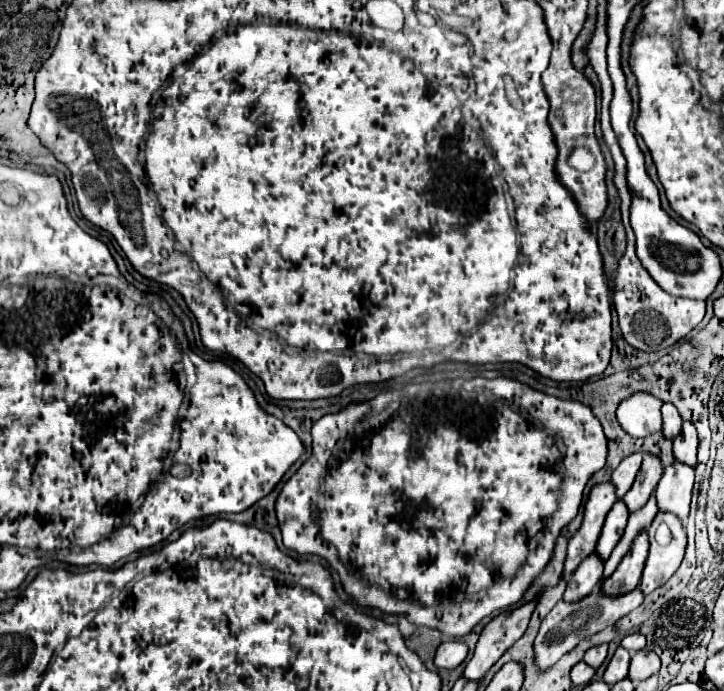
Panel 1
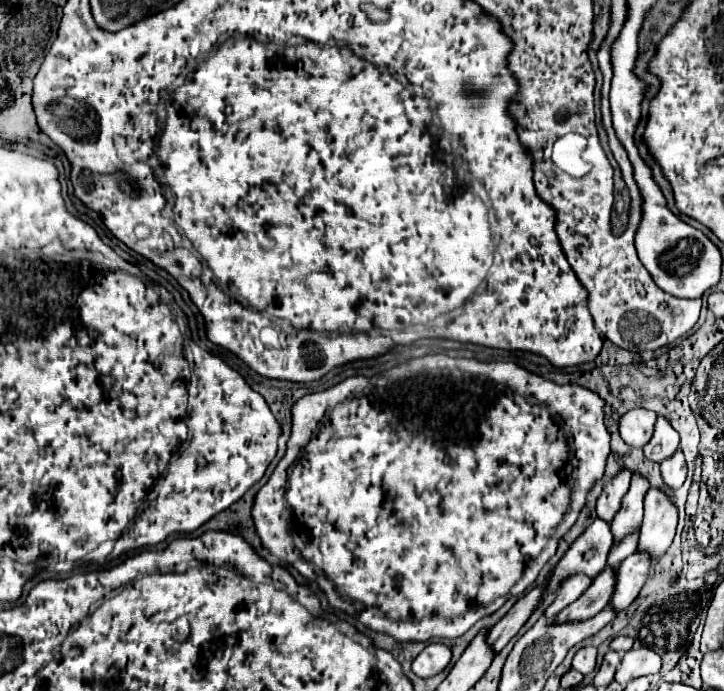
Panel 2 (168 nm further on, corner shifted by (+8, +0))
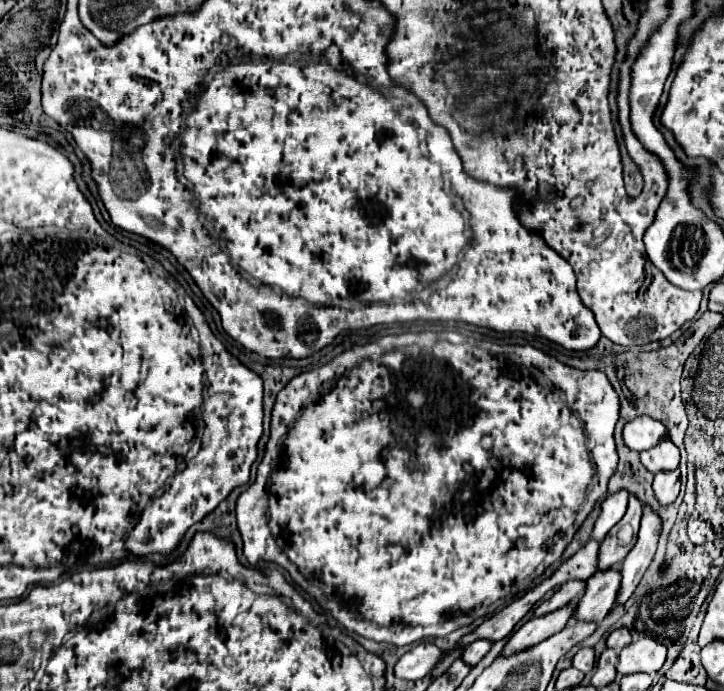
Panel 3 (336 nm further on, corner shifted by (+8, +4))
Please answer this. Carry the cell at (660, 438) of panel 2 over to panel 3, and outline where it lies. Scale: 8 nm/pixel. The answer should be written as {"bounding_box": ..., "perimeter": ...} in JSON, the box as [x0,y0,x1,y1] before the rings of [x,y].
{"bounding_box":[640,435,680,473],"perimeter":[[[664,435],[656,447],[652,447],[650,451],[642,451],[640,453],[640,459],[642,459],[642,465],[656,473],[656,471],[664,471],[664,469],[676,469],[678,467],[678,461],[680,461],[680,453],[678,453],[678,447],[672,443],[670,435]]]}

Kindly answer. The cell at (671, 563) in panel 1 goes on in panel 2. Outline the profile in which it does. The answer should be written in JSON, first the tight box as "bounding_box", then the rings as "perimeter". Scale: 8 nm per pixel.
{"bounding_box":[608,553,650,611],"perimeter":[[[634,553],[624,559],[616,567],[616,591],[612,593],[612,603],[608,607],[616,607],[616,611],[626,609],[640,593],[642,585],[648,579],[648,573],[650,557],[646,553]]]}

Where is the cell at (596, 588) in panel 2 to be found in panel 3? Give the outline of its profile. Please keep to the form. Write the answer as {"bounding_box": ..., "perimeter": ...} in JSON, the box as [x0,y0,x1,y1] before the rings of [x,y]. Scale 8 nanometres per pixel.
{"bounding_box":[502,603,578,655],"perimeter":[[[568,603],[566,607],[556,609],[554,613],[530,619],[518,631],[514,631],[514,635],[510,637],[510,641],[504,647],[502,655],[524,651],[524,649],[528,649],[528,647],[532,647],[532,645],[548,639],[550,635],[558,633],[560,629],[564,629],[570,623],[570,619],[576,613],[576,607],[578,607],[578,603]]]}

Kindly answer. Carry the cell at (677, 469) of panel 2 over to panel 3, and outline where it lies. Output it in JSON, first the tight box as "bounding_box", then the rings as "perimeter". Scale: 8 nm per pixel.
{"bounding_box":[654,469,680,505],"perimeter":[[[680,469],[660,471],[654,477],[654,493],[662,505],[670,505],[680,493]]]}

